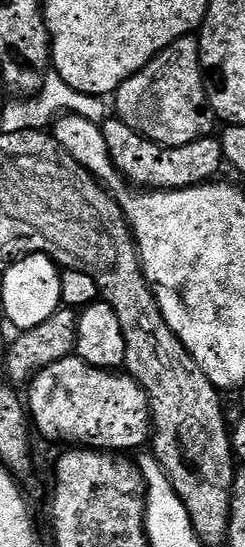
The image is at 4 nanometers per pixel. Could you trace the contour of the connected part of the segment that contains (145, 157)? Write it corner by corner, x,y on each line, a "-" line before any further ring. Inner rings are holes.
106,118
101,124
103,138
111,153
113,164
134,188
146,191
178,191
188,187
197,187
200,183
216,180
225,163
225,154
220,138
196,139
187,145
164,147
131,129
121,119

